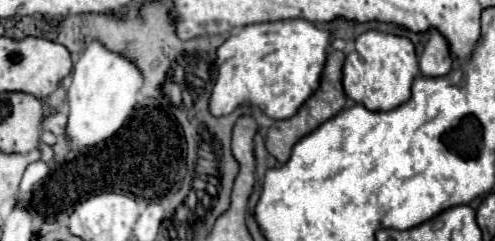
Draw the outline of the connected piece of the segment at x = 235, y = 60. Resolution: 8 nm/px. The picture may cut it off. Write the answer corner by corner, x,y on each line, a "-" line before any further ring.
302,18
240,28
240,32
232,34
216,52
218,86
214,86
210,98
210,112
214,116
226,116
240,104
254,104
272,120
294,116
320,86
330,44
332,32

